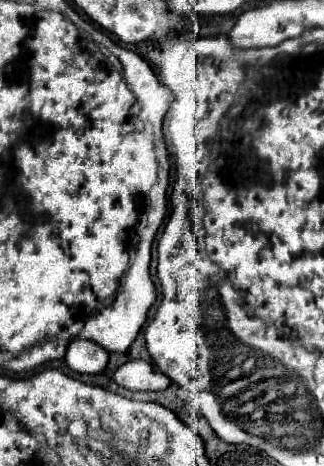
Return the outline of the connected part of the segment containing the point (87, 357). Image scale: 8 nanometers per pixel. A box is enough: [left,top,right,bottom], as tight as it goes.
[65,340,109,374]

